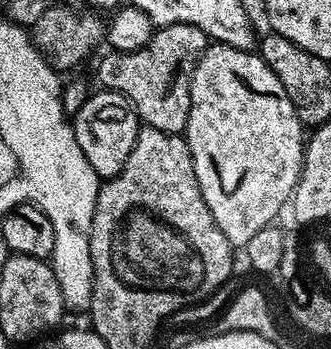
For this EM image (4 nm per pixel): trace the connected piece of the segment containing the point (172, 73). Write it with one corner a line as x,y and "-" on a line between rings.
193,25
160,27
155,36
136,51
108,50
99,63
100,88
121,93
135,105
140,120
170,135
187,130
191,108
191,82
199,58
209,46
209,37

